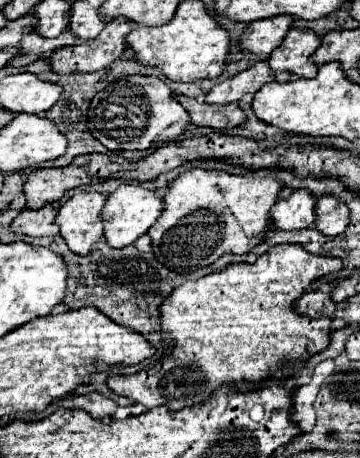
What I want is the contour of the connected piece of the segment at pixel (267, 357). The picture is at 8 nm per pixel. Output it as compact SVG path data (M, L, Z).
M278 244L274 248L270 248L266 254L262 254L254 264L248 264L248 262L234 262L234 264L228 264L224 270L218 270L218 272L212 272L212 274L206 274L198 280L192 280L192 282L184 282L182 286L178 286L176 290L172 290L172 294L162 302L160 306L160 320L162 320L162 342L166 344L164 348L164 356L162 356L162 364L158 364L156 368L150 368L150 370L140 370L136 374L128 374L128 376L110 376L106 380L108 388L112 392L116 392L118 396L126 396L130 398L132 402L138 402L142 404L146 410L150 408L156 408L156 406L168 406L170 410L180 410L180 408L186 408L186 406L196 406L200 402L206 402L206 398L210 398L210 394L224 382L230 382L230 384L240 384L242 380L246 382L258 382L258 380L264 380L268 378L274 370L278 370L280 362L282 360L292 360L292 362L298 362L298 360L308 360L308 356L316 354L318 350L324 350L326 348L326 342L328 342L328 334L332 332L332 326L328 318L318 318L318 320L312 320L312 318L306 318L306 316L300 316L294 312L292 304L294 300L310 286L312 280L328 274L328 272L336 272L342 268L342 262L338 258L330 258L330 256L318 256L318 254L312 254L308 250L304 250L300 244Z

